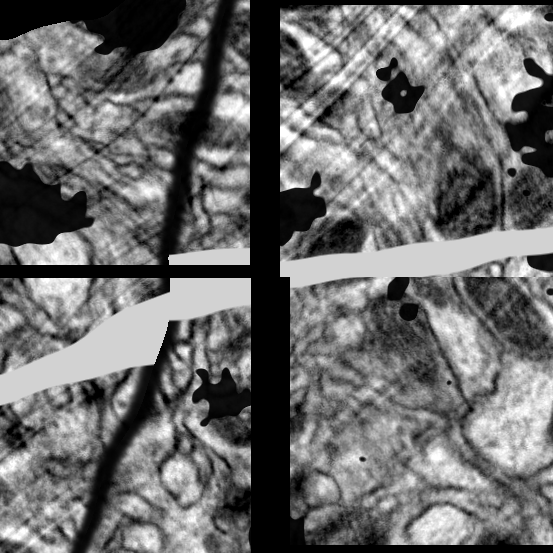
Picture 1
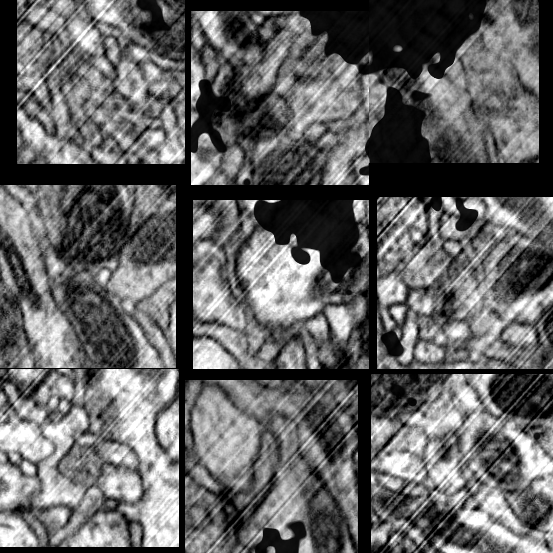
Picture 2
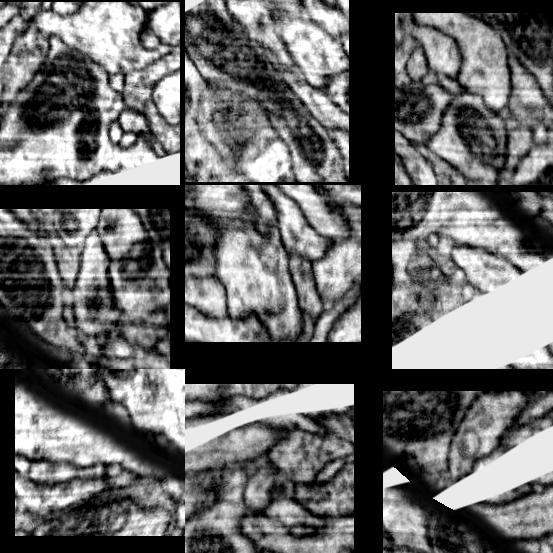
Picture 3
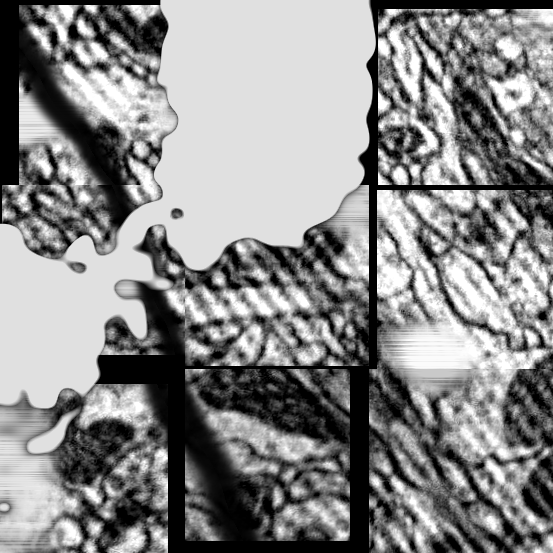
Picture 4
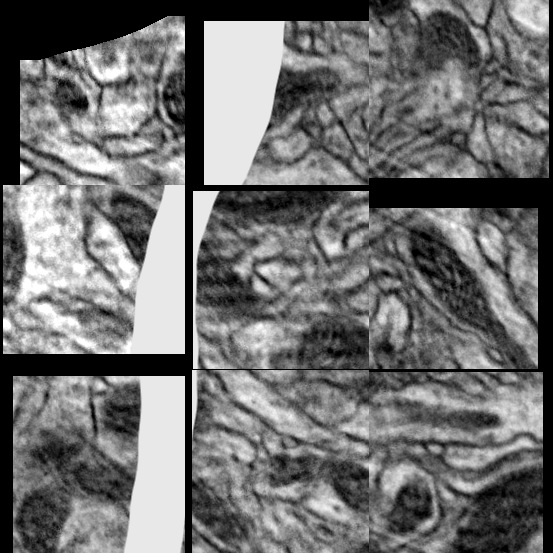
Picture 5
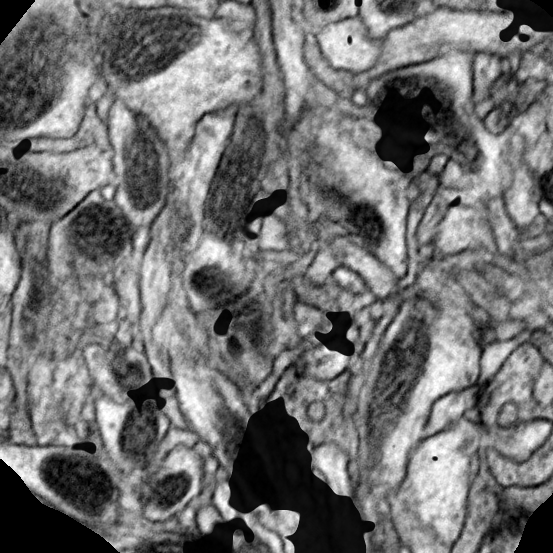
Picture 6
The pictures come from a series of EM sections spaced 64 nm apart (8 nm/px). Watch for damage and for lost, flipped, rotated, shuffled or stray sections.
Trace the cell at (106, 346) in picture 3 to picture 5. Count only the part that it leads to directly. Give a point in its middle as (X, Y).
(163, 153)

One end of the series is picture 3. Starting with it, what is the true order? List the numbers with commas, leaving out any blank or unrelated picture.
3, 4, 5, 6, 1, 2

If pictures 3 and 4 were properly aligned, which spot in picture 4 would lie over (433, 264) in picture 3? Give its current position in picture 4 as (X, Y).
(532, 313)

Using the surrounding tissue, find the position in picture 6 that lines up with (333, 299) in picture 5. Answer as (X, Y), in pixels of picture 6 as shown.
(281, 290)

